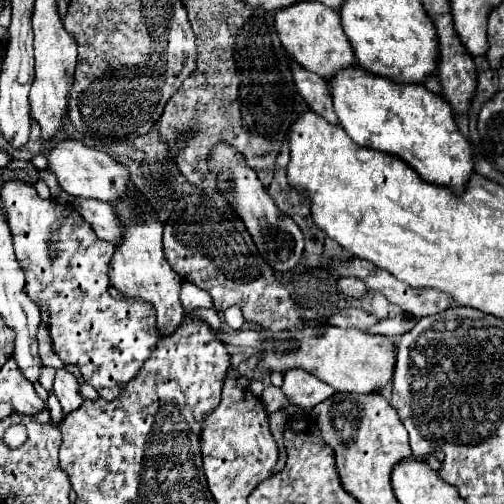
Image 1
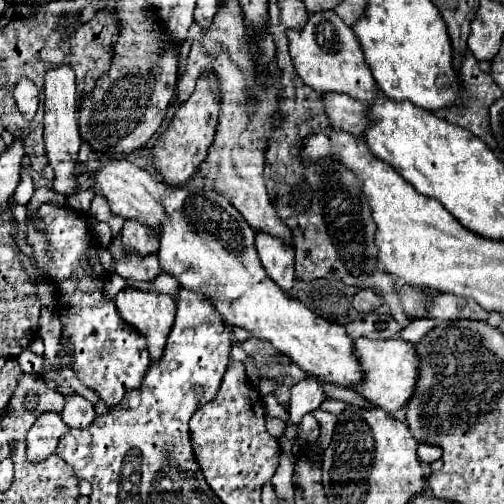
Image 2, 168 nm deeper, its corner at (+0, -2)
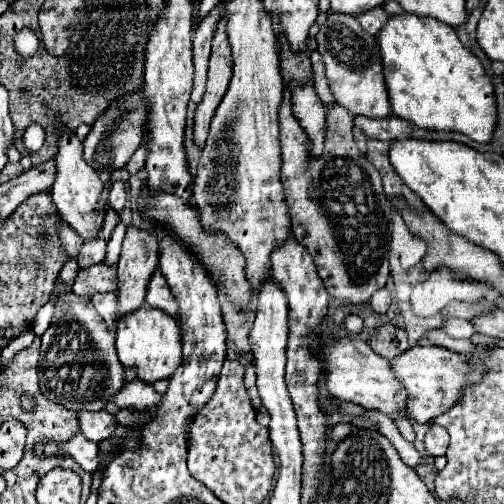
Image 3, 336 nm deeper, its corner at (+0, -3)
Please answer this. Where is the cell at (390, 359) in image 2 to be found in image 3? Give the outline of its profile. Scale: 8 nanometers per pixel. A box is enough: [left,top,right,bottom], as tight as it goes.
[391,346,487,424]

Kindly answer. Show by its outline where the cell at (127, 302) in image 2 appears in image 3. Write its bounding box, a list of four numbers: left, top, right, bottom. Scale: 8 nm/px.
[115,306,183,384]

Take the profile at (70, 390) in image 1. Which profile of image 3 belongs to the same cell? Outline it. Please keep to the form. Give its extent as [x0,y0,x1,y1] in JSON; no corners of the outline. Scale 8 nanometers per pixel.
[79,410,119,444]

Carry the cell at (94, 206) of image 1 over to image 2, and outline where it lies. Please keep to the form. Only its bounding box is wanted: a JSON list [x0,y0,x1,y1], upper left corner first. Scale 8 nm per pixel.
[109,233,161,281]

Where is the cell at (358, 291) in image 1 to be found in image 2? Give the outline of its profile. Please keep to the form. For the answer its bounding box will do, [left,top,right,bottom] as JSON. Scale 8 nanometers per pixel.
[353,289,381,313]

